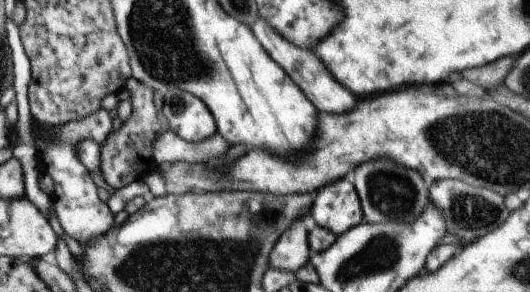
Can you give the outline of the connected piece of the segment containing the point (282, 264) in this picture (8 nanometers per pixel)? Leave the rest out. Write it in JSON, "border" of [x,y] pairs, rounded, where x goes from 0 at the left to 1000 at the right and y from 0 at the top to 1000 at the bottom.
{"border":[[[560,747],[526,815],[511,856],[506,918],[557,935],[579,904],[591,863],[583,849],[581,791],[575,788],[572,750]]]}

